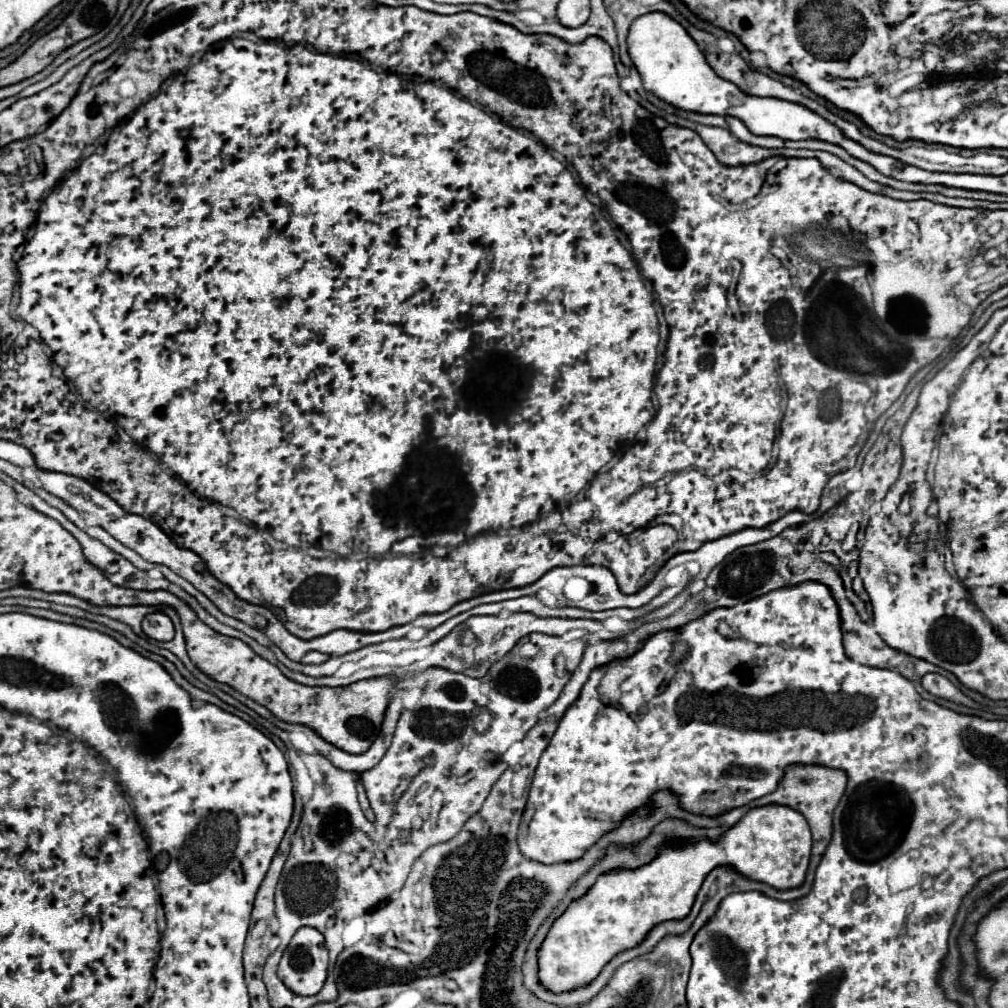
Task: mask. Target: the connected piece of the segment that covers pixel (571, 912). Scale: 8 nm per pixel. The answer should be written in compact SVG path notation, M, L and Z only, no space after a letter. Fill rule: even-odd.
M779 804L751 808L735 826L725 830L717 842L709 838L697 842L669 838L649 864L635 870L607 870L597 876L595 884L581 898L569 904L553 922L537 950L537 978L543 988L553 994L585 988L613 956L641 944L653 926L687 918L703 880L713 868L733 866L735 872L749 880L769 884L777 890L791 890L805 882L809 856L811 832L807 820L797 810ZM631 916L639 920L629 920Z

